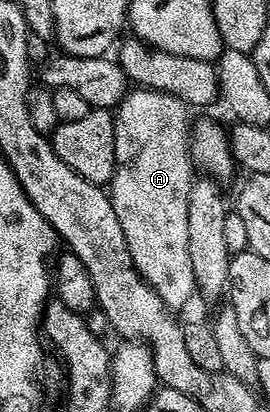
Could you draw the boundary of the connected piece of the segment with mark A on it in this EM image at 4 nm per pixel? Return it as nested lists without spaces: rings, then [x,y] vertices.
[[[133,89],[122,99],[121,104],[115,108],[113,124],[115,125],[115,165],[117,168],[113,171],[113,182],[108,188],[110,199],[113,201],[115,217],[119,217],[119,226],[123,229],[123,237],[127,237],[127,249],[131,253],[133,268],[140,273],[141,278],[145,280],[150,291],[170,309],[178,309],[189,298],[194,298],[197,290],[195,273],[191,273],[191,253],[187,253],[187,197],[193,188],[195,172],[191,164],[189,153],[189,136],[191,134],[191,114],[190,108],[184,99],[167,94],[166,91],[150,91],[148,89]]]

